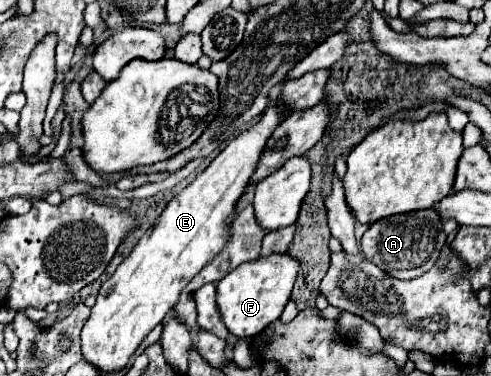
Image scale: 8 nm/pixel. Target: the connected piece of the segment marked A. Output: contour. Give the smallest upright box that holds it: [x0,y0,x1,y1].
[361,209,447,279]

